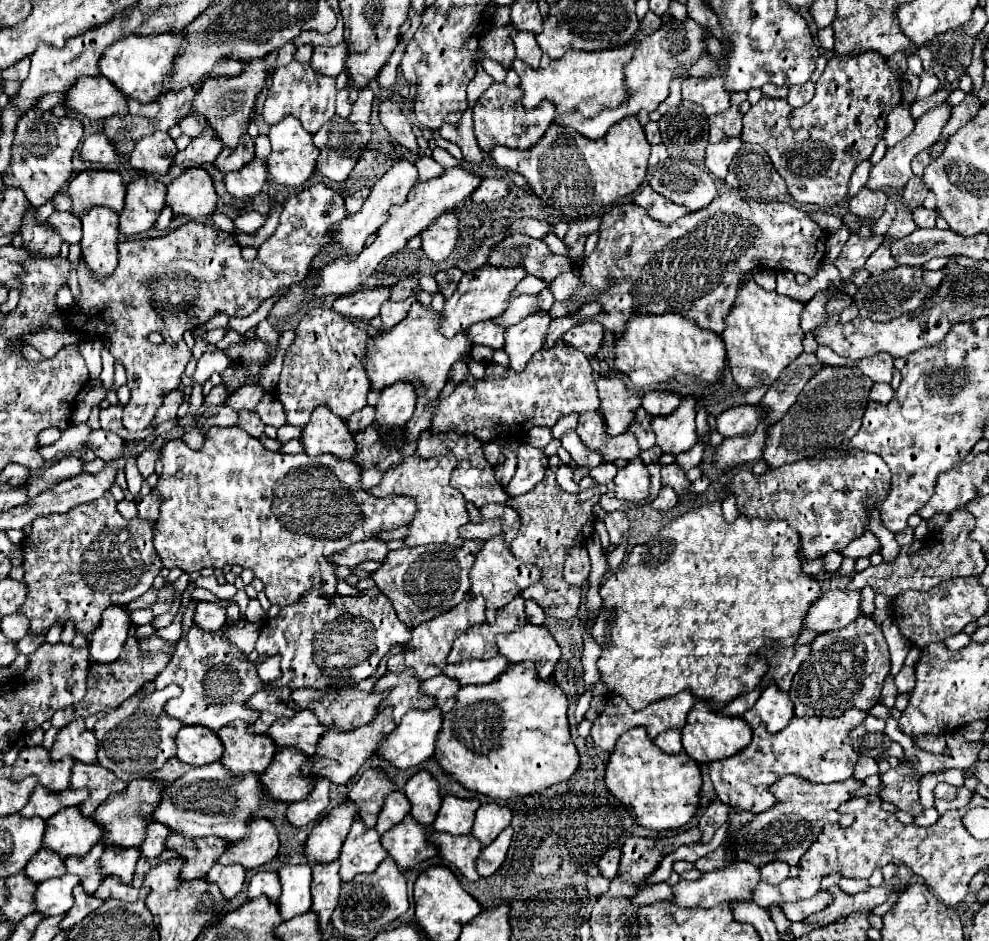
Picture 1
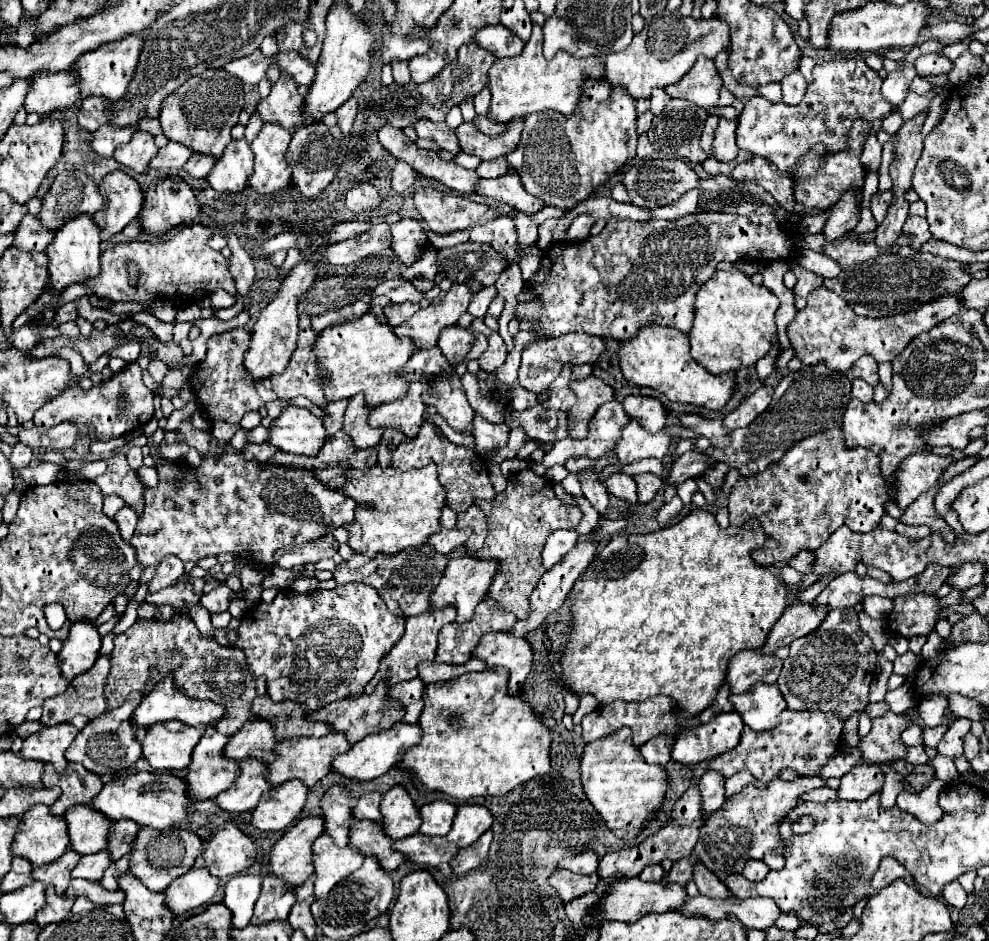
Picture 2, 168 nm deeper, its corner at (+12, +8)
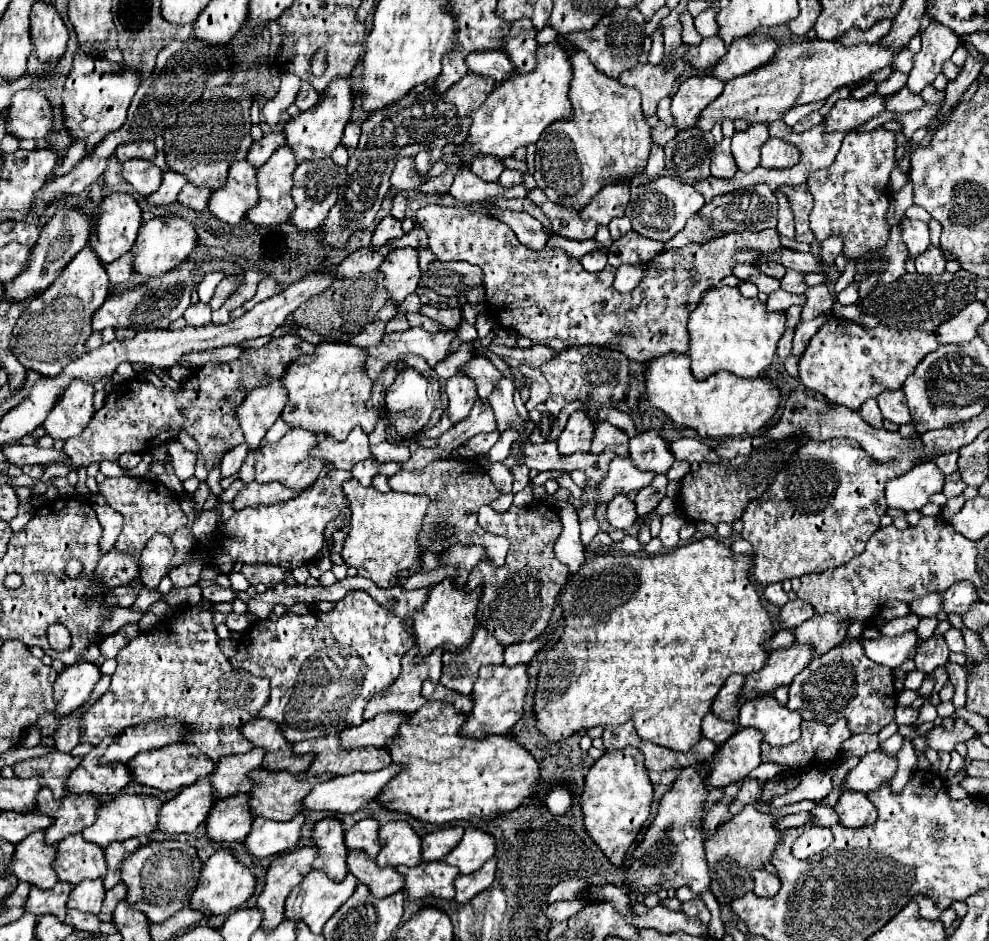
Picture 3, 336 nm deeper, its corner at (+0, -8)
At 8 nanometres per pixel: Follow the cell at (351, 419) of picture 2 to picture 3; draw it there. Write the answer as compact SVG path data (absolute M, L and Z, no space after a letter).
M354 428L344 442L332 440L330 436L320 436L318 446L312 450L312 456L332 462L338 470L352 470L354 464L372 456L368 434L364 434L362 428Z

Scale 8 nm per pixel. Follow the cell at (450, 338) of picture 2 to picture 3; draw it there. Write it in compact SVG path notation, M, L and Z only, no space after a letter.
M460 372L452 378L448 378L446 380L446 394L450 398L448 414L450 414L452 424L458 424L458 422L466 420L470 410L472 410L472 404L478 400L476 384L472 382L472 378L464 376Z

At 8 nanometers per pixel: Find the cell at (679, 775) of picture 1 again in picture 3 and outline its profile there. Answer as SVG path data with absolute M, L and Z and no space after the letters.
M638 748L606 752L590 768L582 792L584 828L602 848L602 852L612 860L612 864L620 866L624 862L630 844L636 840L644 822L650 816L652 796L654 790L644 768L644 754Z

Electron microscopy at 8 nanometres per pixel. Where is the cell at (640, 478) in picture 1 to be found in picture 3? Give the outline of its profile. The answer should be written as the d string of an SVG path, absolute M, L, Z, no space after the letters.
M624 494L620 496L614 496L614 500L608 504L608 512L606 512L606 518L608 522L618 528L618 530L624 530L624 528L630 528L634 522L636 522L636 504L630 502Z

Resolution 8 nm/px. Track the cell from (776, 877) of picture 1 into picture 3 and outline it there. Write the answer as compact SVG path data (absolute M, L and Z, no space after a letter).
M756 870L752 872L754 876L754 894L756 896L774 896L780 890L780 880L766 870Z

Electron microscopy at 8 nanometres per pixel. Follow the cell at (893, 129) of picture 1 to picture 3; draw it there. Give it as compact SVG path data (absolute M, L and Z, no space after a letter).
M932 20L932 24L922 32L922 48L914 56L914 68L908 76L908 88L914 94L920 94L926 84L932 84L932 80L940 74L944 60L952 56L952 52L958 48L960 38L940 22Z

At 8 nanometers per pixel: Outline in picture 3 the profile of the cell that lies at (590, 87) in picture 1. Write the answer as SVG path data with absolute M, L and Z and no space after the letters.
M544 44L538 48L538 66L530 74L520 74L520 76L510 76L502 82L496 84L494 92L486 98L486 102L472 114L472 126L470 126L470 138L466 140L472 144L470 150L462 148L458 150L460 162L470 162L476 154L494 154L496 158L504 160L514 154L516 148L536 142L546 126L550 126L556 120L572 118L572 102L568 100L568 86L572 80L572 66L570 60L566 58L566 52L558 44Z

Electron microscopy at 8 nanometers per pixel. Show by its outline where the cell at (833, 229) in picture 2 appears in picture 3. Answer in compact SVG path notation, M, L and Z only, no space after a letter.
M832 236L832 238L826 238L822 242L822 254L820 254L820 260L826 262L826 264L834 264L834 258L842 252L844 248L844 240L840 240L840 236Z

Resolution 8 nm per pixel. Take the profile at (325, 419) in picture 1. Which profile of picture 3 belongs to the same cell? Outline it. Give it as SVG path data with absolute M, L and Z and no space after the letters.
M292 428L288 434L282 436L276 444L264 444L262 454L256 462L256 482L282 482L294 490L304 490L314 484L320 470L326 466L324 460L316 460L310 452L316 448L318 436L314 432L308 432L304 428Z

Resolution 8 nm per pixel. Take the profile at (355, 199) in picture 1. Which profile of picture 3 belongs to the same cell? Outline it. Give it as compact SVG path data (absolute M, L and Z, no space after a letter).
M386 216L378 222L378 226L372 234L372 246L384 246L390 238L400 238L400 236L404 236L402 222L396 220L394 216Z

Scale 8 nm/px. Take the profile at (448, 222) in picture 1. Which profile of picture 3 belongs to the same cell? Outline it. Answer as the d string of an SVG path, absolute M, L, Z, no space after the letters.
M396 248L392 250L382 266L380 272L386 276L384 286L390 292L392 302L402 302L408 294L412 294L420 282L420 268L418 268L418 250L416 248Z

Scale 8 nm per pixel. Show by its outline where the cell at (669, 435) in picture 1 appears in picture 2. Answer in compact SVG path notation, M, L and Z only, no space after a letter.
M628 422L622 428L620 442L614 446L614 456L622 464L632 464L632 462L644 460L644 458L662 460L668 454L672 440L674 438L668 434L666 428L656 434L650 434L650 432L644 432L644 428L640 428L640 424Z

